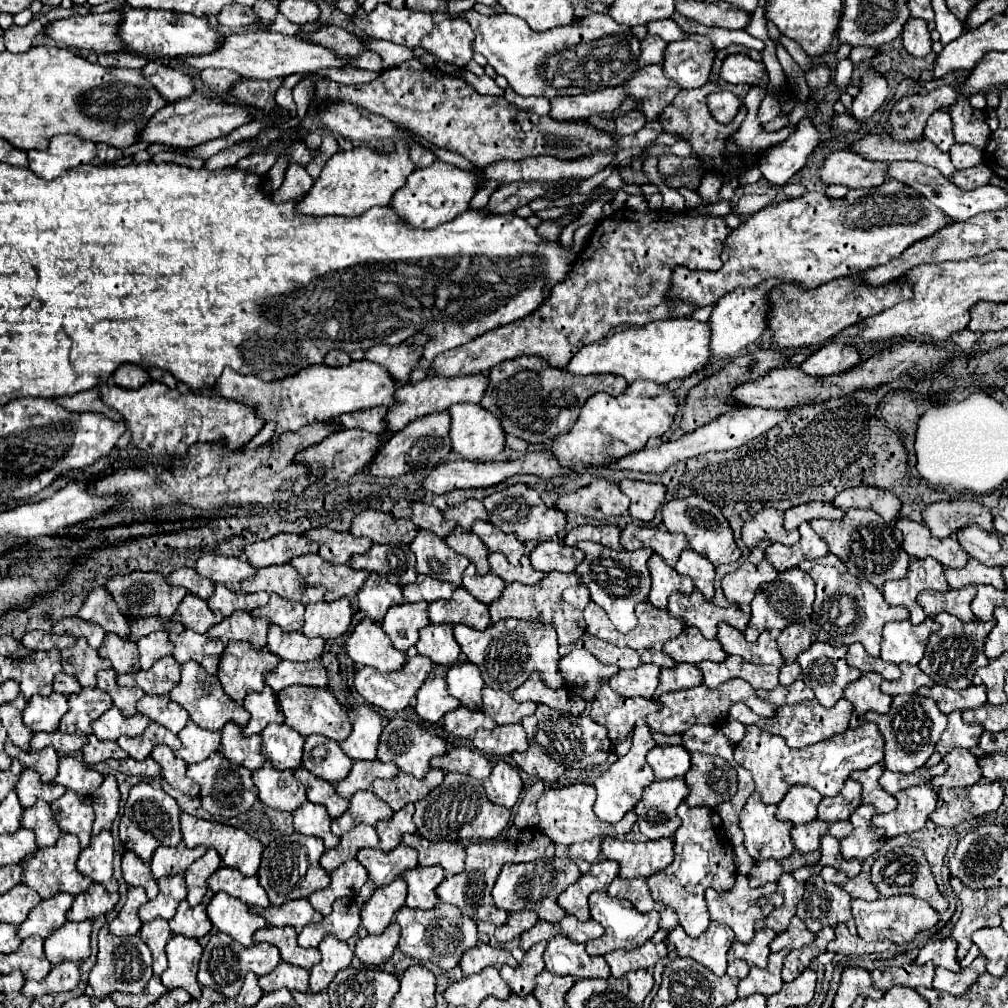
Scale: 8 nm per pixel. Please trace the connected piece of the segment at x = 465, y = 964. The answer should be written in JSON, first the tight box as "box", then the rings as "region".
{"box":[460,942,518,976],"region":[[[478,942],[474,948],[466,950],[462,960],[460,960],[460,968],[466,976],[480,972],[486,966],[496,966],[500,968],[502,964],[510,964],[510,966],[518,966],[518,960],[504,948],[492,948],[488,944]]]}

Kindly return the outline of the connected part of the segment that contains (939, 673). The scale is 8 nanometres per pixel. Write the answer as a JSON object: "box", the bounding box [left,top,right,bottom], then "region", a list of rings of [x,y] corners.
{"box":[920,614,994,688],"region":[[[938,614],[934,616],[936,622],[940,622],[940,630],[930,636],[930,642],[926,646],[926,654],[920,660],[920,670],[928,674],[936,684],[950,686],[950,688],[966,688],[972,684],[972,676],[978,668],[988,664],[988,658],[984,656],[984,640],[988,638],[990,630],[994,628],[994,622],[962,622],[954,618],[952,614]]]}

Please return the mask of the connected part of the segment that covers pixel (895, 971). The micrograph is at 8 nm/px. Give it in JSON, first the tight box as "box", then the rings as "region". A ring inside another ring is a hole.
{"box":[872,964,934,990],"region":[[[904,964],[900,968],[888,968],[886,972],[882,972],[882,978],[876,980],[872,986],[876,990],[890,990],[892,986],[910,986],[910,988],[932,988],[932,978],[934,978],[934,966],[932,964],[924,964],[924,966],[916,966],[916,964]]]}

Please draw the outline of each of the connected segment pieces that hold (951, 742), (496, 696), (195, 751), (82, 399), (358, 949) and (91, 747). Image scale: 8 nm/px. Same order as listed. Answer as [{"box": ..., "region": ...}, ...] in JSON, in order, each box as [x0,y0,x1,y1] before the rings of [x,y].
[{"box":[926,712,982,766],"region":[[[950,712],[948,714],[948,726],[942,732],[938,746],[934,748],[934,754],[928,758],[926,766],[934,766],[942,760],[944,754],[948,754],[954,748],[972,748],[978,744],[978,738],[982,734],[982,726],[968,726],[962,722],[960,712]]]},{"box":[482,686,536,724],"region":[[[488,686],[482,688],[484,696],[484,714],[494,718],[496,724],[510,724],[510,722],[520,722],[524,716],[534,714],[536,704],[534,702],[516,702],[508,692],[502,690],[492,690]]]},{"box":[176,722,220,764],"region":[[[188,722],[188,726],[182,732],[178,732],[178,738],[180,738],[182,746],[176,754],[178,754],[178,758],[186,760],[188,764],[202,762],[212,752],[216,752],[220,746],[220,732],[204,730],[204,728],[196,726],[194,722]]]},{"box":[54,390,120,420],"region":[[[88,390],[88,392],[78,392],[74,396],[62,396],[62,398],[54,398],[56,404],[64,406],[66,410],[70,412],[100,412],[112,420],[120,420],[120,416],[110,410],[108,406],[102,404],[100,396],[98,396],[98,390]]]},{"box":[354,922,400,966],"region":[[[392,922],[382,934],[378,936],[368,934],[366,938],[360,938],[354,946],[354,956],[366,966],[384,964],[396,950],[398,938],[400,938],[400,926]]]},{"box":[82,734,128,766],"region":[[[88,734],[88,742],[82,748],[82,758],[88,766],[96,766],[108,758],[128,758],[128,754],[116,742],[102,742],[94,734]]]}]

